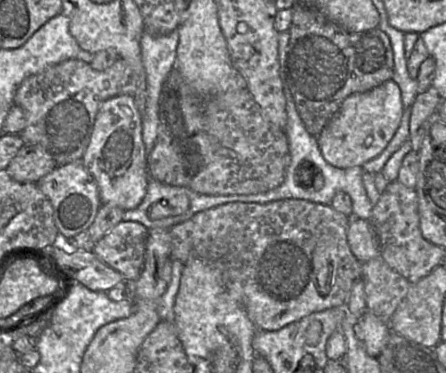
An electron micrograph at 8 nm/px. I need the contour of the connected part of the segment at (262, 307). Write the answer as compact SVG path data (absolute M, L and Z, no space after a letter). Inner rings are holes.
M283 199L270 203L231 202L198 212L192 218L171 227L169 229L169 233L171 236L171 254L173 260L179 260L183 264L186 263L191 257L199 257L212 262L221 270L223 278L226 281L228 290L234 298L237 298L238 301L240 301L249 319L257 327L257 329L276 331L312 313L320 312L330 308L345 308L354 283L359 279L362 279L363 265L353 256L348 245L347 235L350 221L350 217L337 212L335 209L332 208L331 205L323 205L300 199ZM325 231L330 231L334 235L337 253L335 255L334 269L330 269L328 278L330 283L330 290L326 295L322 295L317 289L317 277L313 264L313 252L318 239Z

